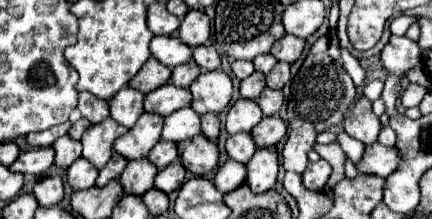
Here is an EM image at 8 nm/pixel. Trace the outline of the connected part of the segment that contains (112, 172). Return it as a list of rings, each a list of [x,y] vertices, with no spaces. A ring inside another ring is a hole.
[[[112,154],[112,160],[108,160],[108,164],[100,170],[100,176],[96,180],[96,186],[104,186],[108,184],[112,178],[118,178],[122,174],[122,170],[126,168],[128,160],[120,154]]]

